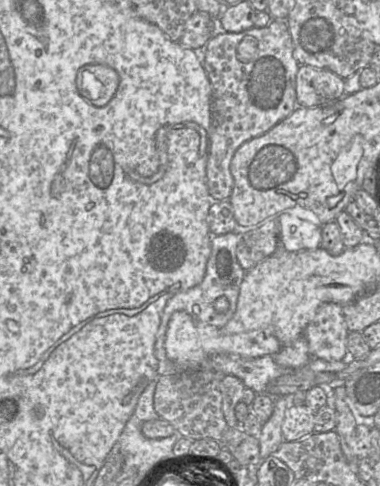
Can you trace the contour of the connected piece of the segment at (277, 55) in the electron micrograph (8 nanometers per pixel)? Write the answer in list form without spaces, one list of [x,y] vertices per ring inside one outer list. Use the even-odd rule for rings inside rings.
[[[273,19],[265,27],[253,27],[238,33],[217,30],[202,51],[199,51],[211,84],[211,133],[206,182],[213,200],[227,201],[232,193],[234,181],[230,164],[236,150],[246,141],[265,134],[299,107],[296,99],[296,75],[300,65],[293,56],[293,49],[285,21]],[[245,38],[256,41],[257,54],[253,60],[241,62],[237,59],[236,52],[238,44]]]

